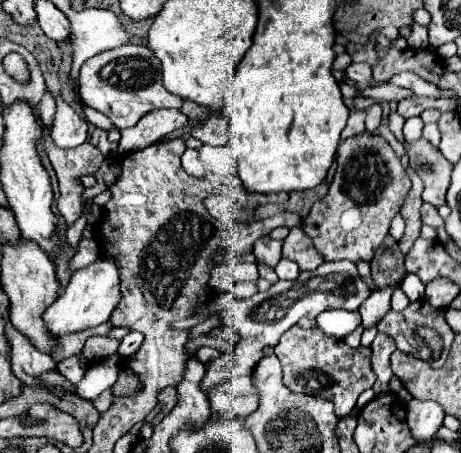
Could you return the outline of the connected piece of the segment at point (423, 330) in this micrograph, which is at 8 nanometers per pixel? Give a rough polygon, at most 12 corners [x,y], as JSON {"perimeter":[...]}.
{"perimeter":[[428,327],[416,332],[427,342],[434,359],[439,359],[443,341],[439,333]]}

